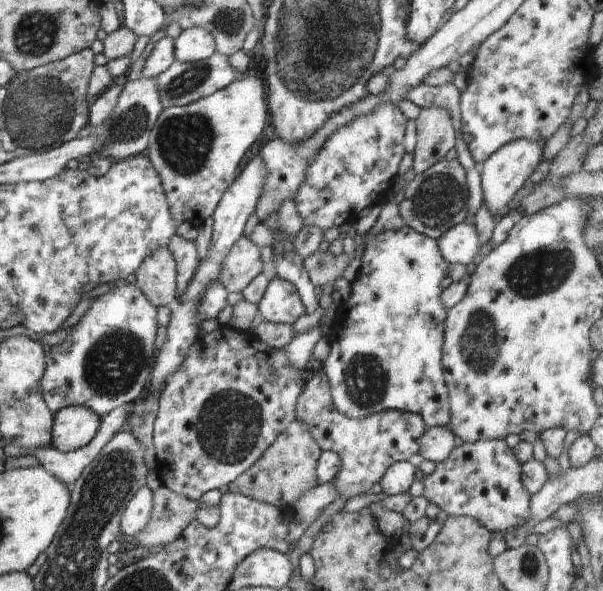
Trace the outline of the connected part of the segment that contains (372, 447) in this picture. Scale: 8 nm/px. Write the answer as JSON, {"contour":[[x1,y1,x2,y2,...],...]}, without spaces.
{"contour":[[321,369,318,372,307,374,307,380,296,402,295,414,297,419,310,428,311,436,316,440,320,449,331,450,339,455,340,469,332,481,339,489,340,495,347,497,370,493,370,488,381,480,385,471,394,462,409,461,412,459,411,456,417,455,421,435,427,429,421,416,405,411,383,411,359,420,347,418,333,406,328,380]]}

